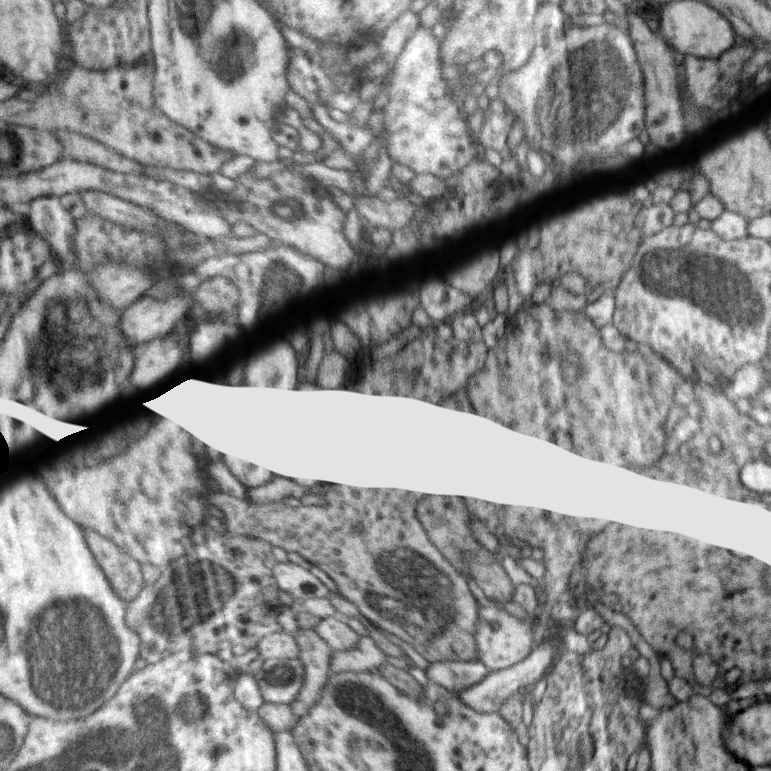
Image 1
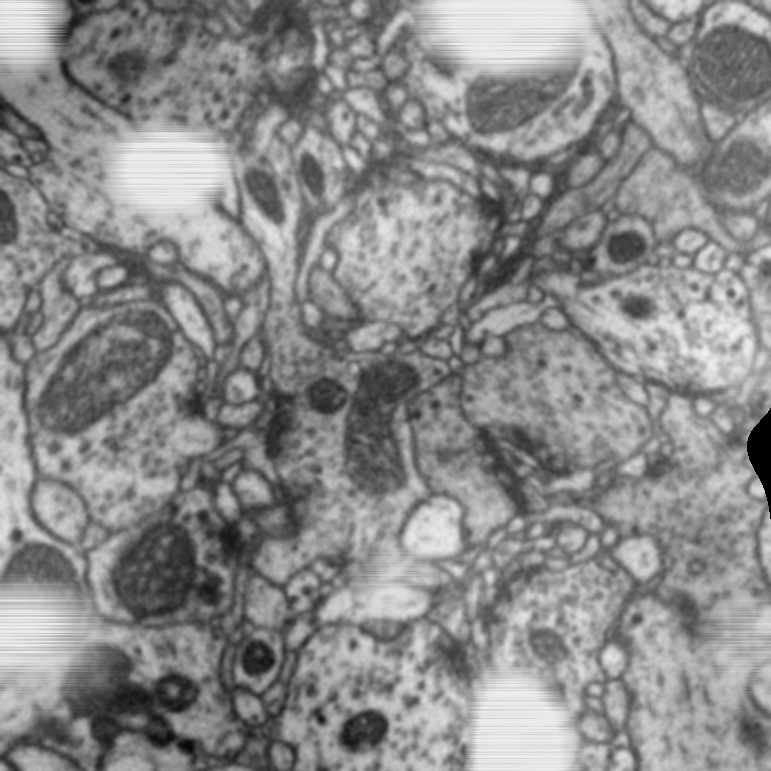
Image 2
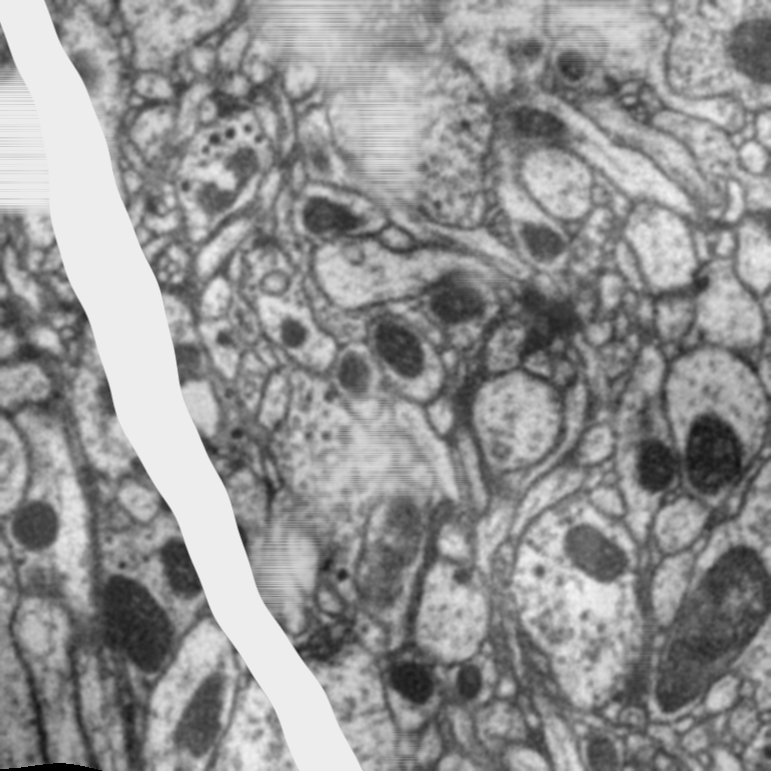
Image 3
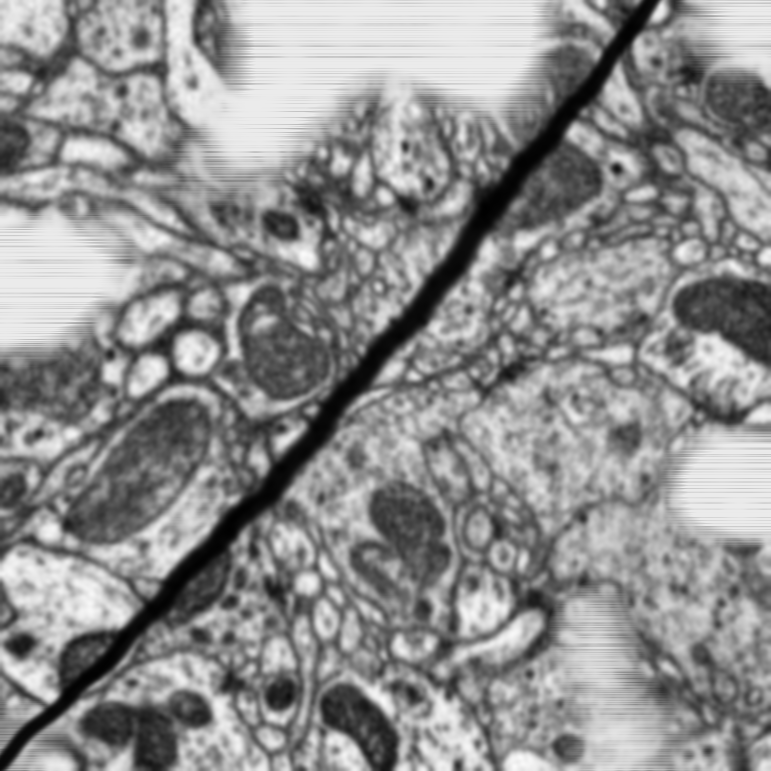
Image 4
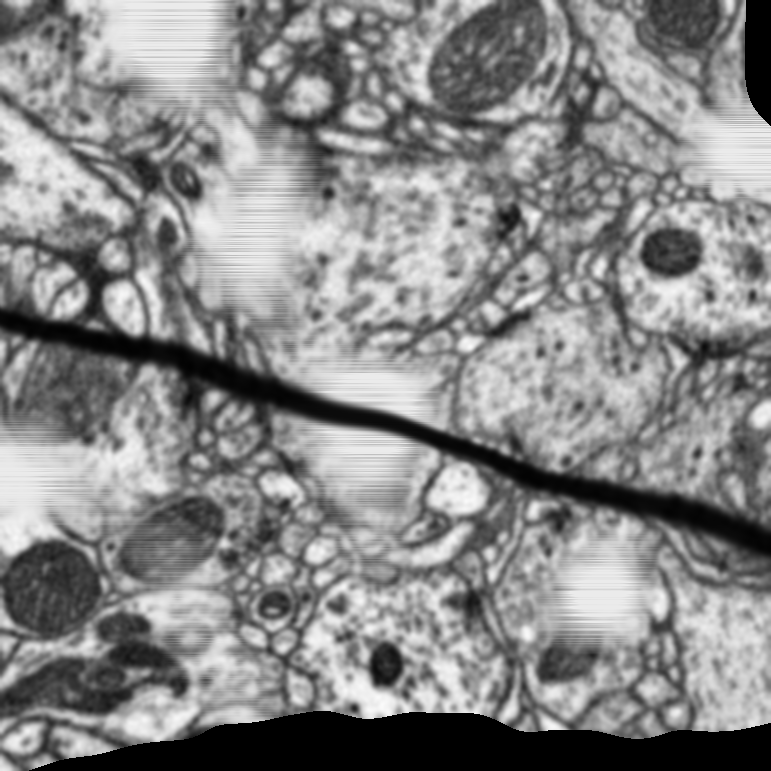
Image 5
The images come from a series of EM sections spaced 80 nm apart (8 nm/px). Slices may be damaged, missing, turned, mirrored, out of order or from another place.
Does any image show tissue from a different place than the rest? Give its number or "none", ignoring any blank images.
3

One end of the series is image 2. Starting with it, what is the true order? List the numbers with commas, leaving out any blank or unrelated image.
2, 5, 1, 4

